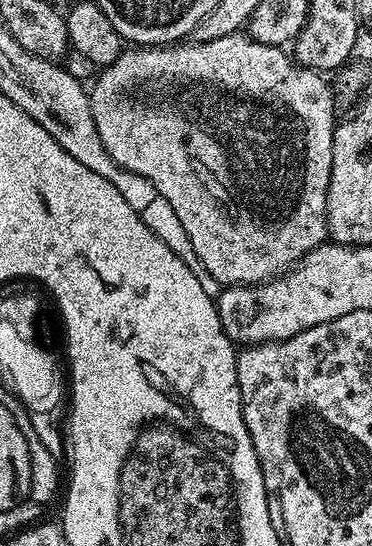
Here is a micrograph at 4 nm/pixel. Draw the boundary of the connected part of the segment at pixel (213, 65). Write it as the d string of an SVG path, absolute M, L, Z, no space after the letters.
M244 31L222 35L222 39L188 44L128 47L112 65L103 66L91 82L88 94L94 127L98 127L102 147L110 151L110 159L114 159L114 163L118 163L126 171L142 175L142 179L150 179L158 196L169 201L170 207L174 207L182 227L186 227L186 235L190 235L190 243L194 243L194 251L198 251L198 259L202 259L206 271L210 271L210 275L218 279L221 287L260 285L288 272L307 253L314 251L314 247L325 244L328 237L326 197L330 187L332 140L338 124L338 116L336 117L336 109L332 103L332 89L328 86L329 78L305 65L299 65L281 46L258 43Z

